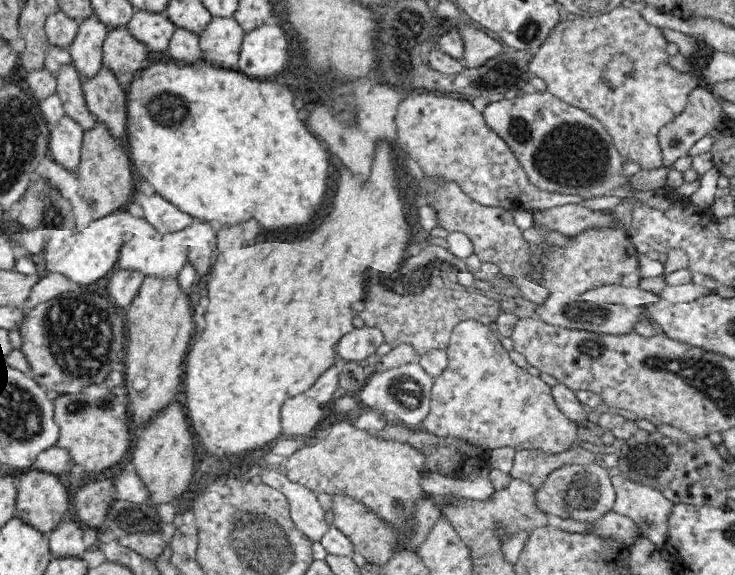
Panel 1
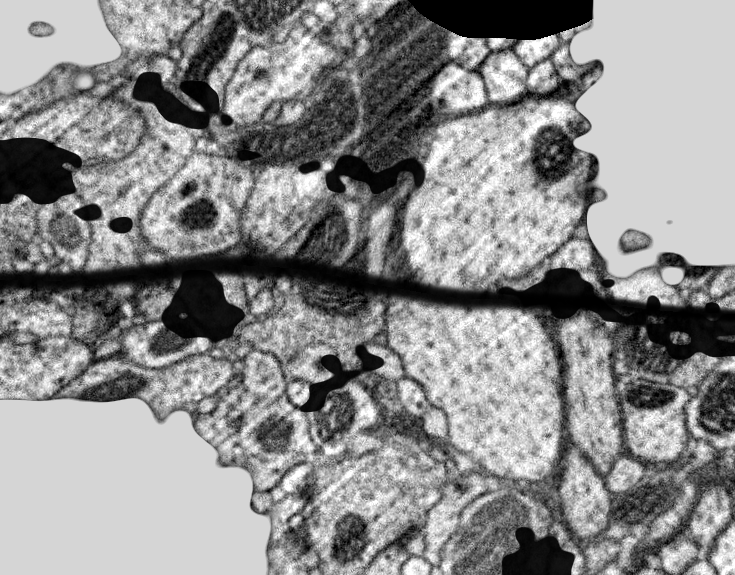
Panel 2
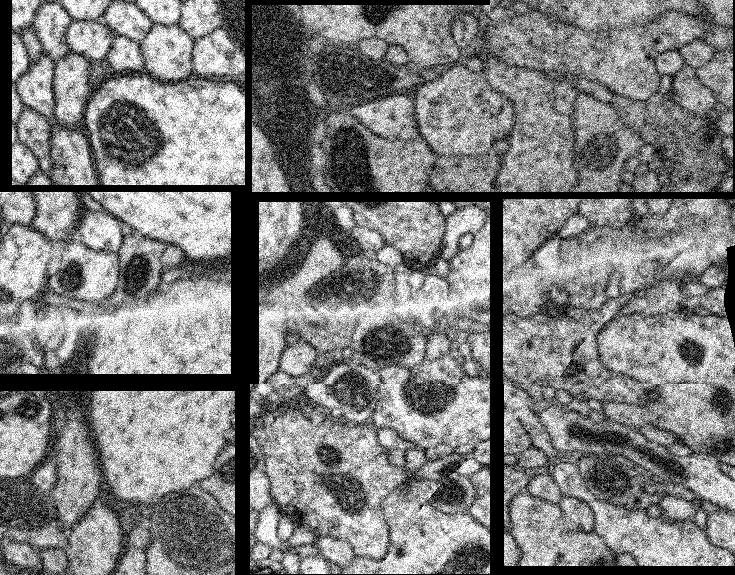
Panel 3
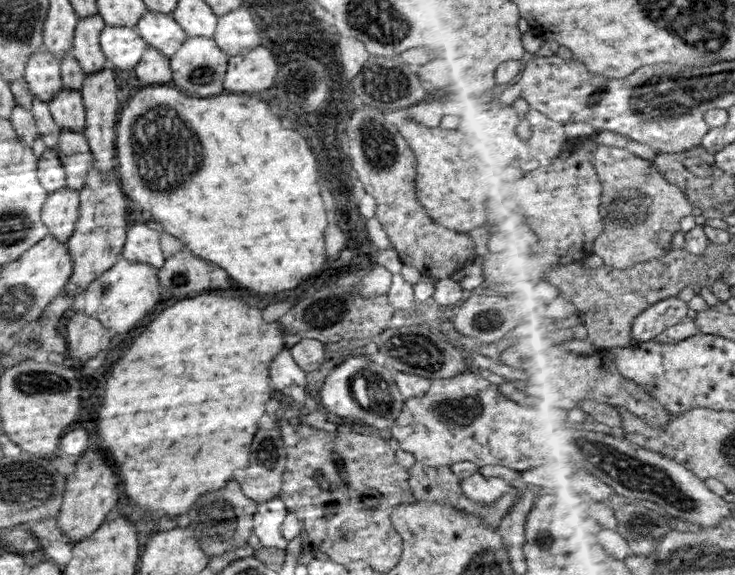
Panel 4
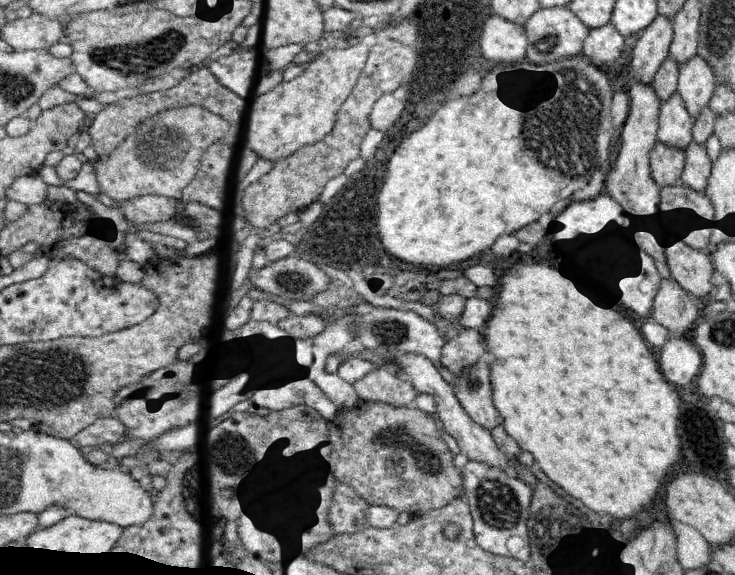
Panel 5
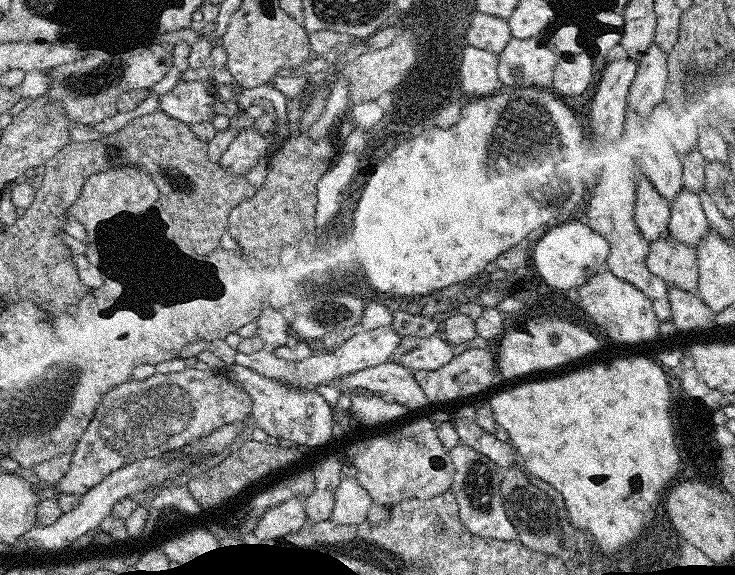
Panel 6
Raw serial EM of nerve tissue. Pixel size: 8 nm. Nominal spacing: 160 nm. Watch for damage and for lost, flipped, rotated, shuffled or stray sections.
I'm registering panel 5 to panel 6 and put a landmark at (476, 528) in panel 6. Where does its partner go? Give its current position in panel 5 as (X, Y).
(490, 538)

